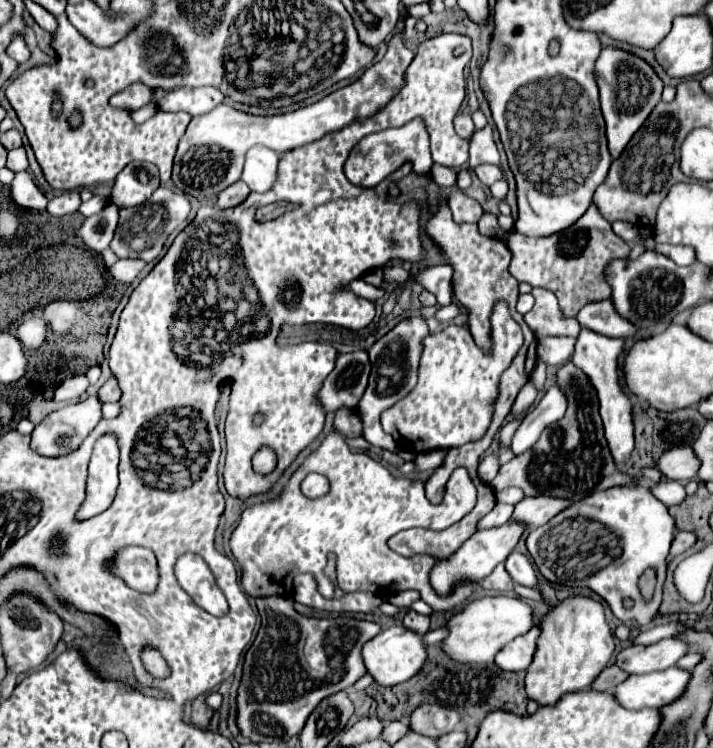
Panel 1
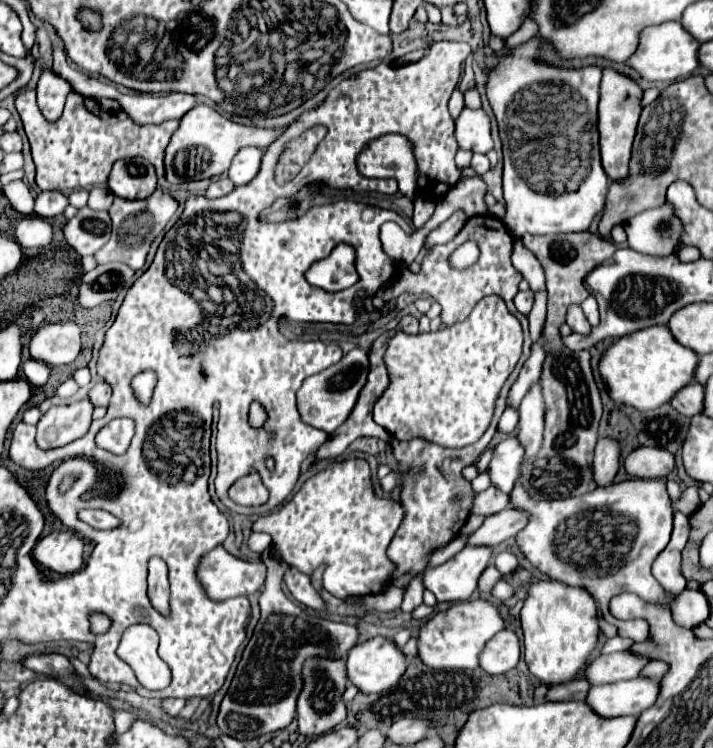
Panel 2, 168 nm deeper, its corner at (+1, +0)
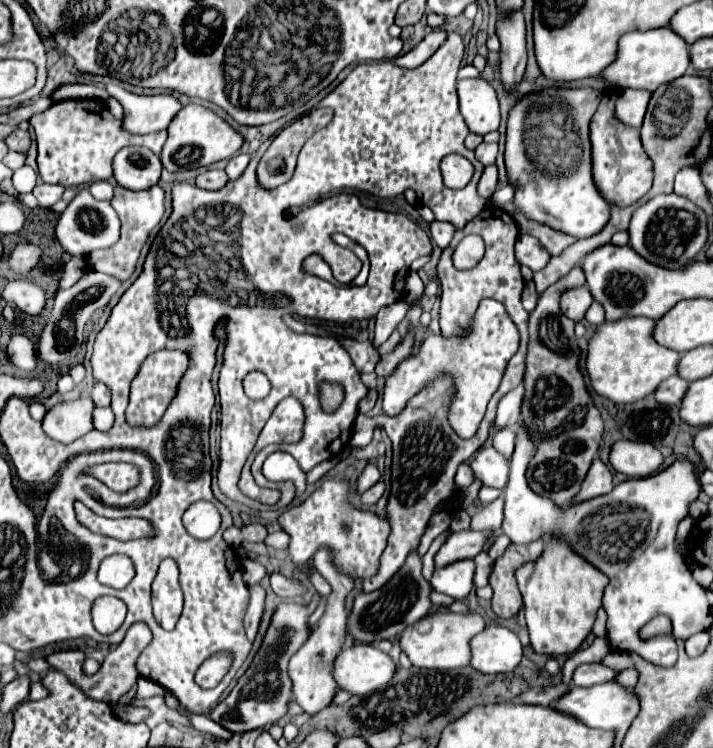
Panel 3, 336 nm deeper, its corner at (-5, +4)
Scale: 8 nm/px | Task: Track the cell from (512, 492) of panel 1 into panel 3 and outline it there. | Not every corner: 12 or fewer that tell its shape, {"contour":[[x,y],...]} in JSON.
{"contour":[[493,446],[479,450],[469,466],[485,486],[503,490],[507,456]]}

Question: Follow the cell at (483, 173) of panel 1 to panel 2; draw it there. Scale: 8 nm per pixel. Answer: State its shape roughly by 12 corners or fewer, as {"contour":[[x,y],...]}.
{"contour":[[473,154],[471,168],[479,176],[491,168],[485,154]]}

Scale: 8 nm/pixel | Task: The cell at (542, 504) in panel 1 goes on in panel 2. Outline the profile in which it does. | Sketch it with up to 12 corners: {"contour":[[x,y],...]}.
{"contour":[[505,508],[471,532],[467,546],[495,550],[527,524],[525,512]]}

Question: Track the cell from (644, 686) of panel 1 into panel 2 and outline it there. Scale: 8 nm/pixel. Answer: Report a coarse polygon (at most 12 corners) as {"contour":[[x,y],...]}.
{"contour":[[649,678],[593,686],[585,702],[601,718],[637,716],[653,706]]}

